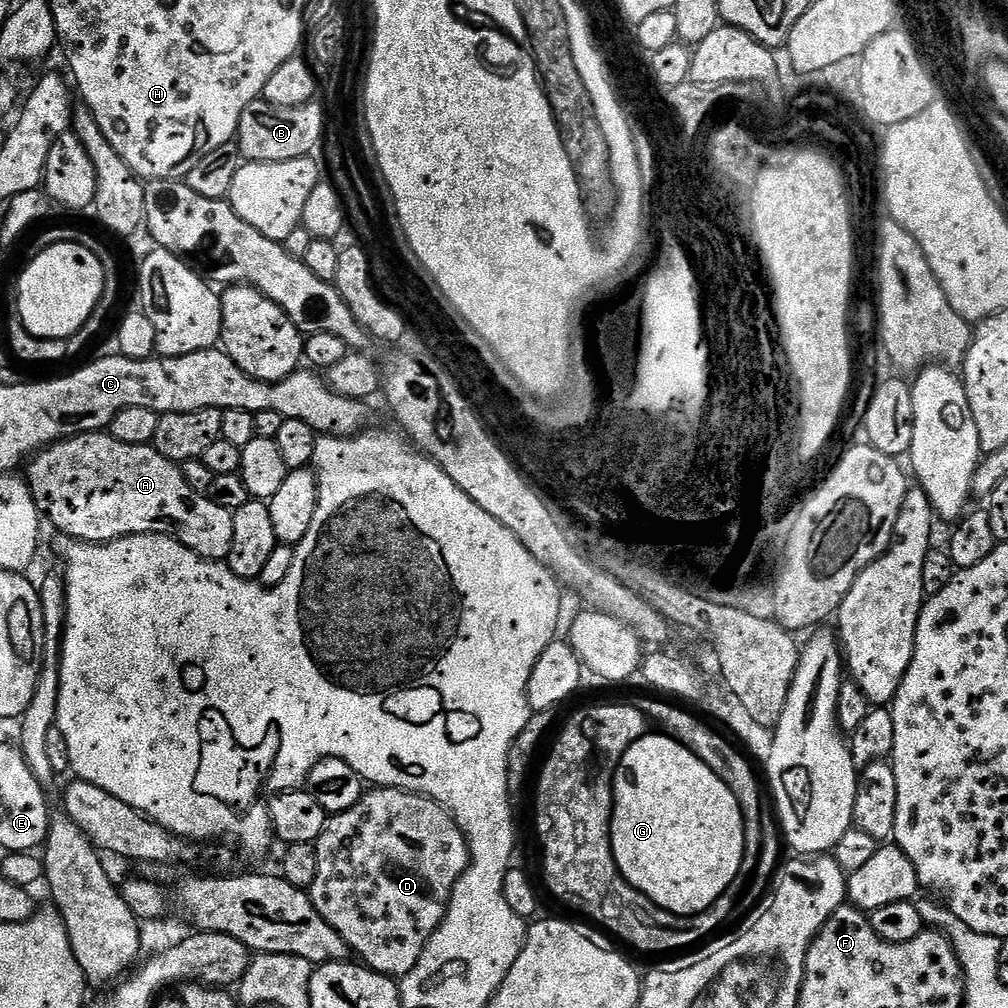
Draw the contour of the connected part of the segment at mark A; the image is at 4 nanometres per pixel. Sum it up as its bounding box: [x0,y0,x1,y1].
[26,431,234,562]

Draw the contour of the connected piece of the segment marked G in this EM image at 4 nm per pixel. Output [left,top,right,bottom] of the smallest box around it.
[612,734,746,916]

